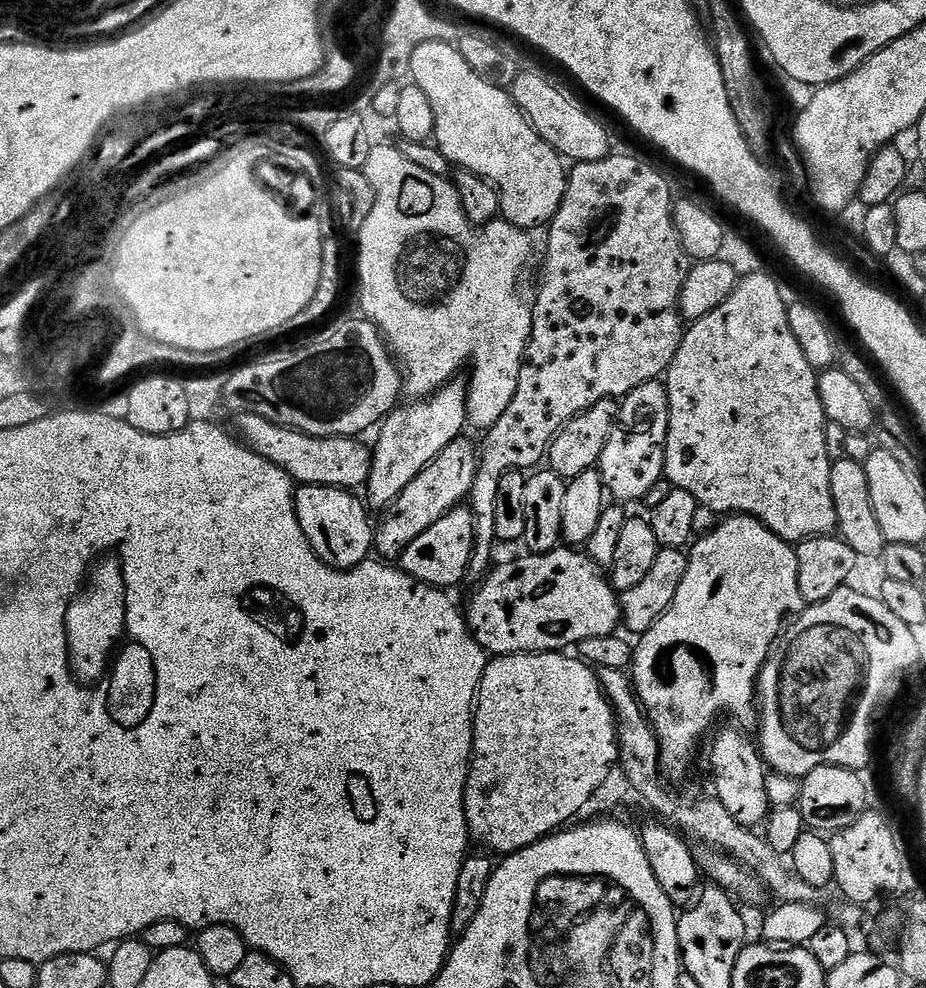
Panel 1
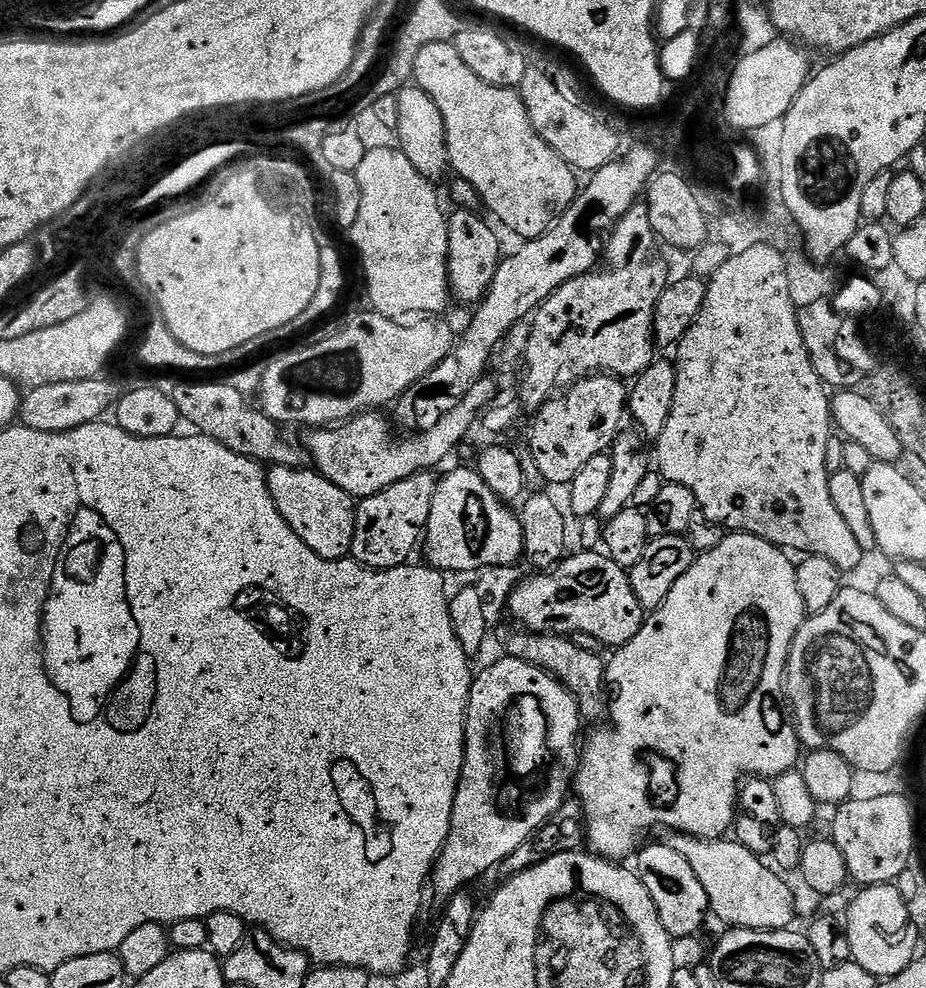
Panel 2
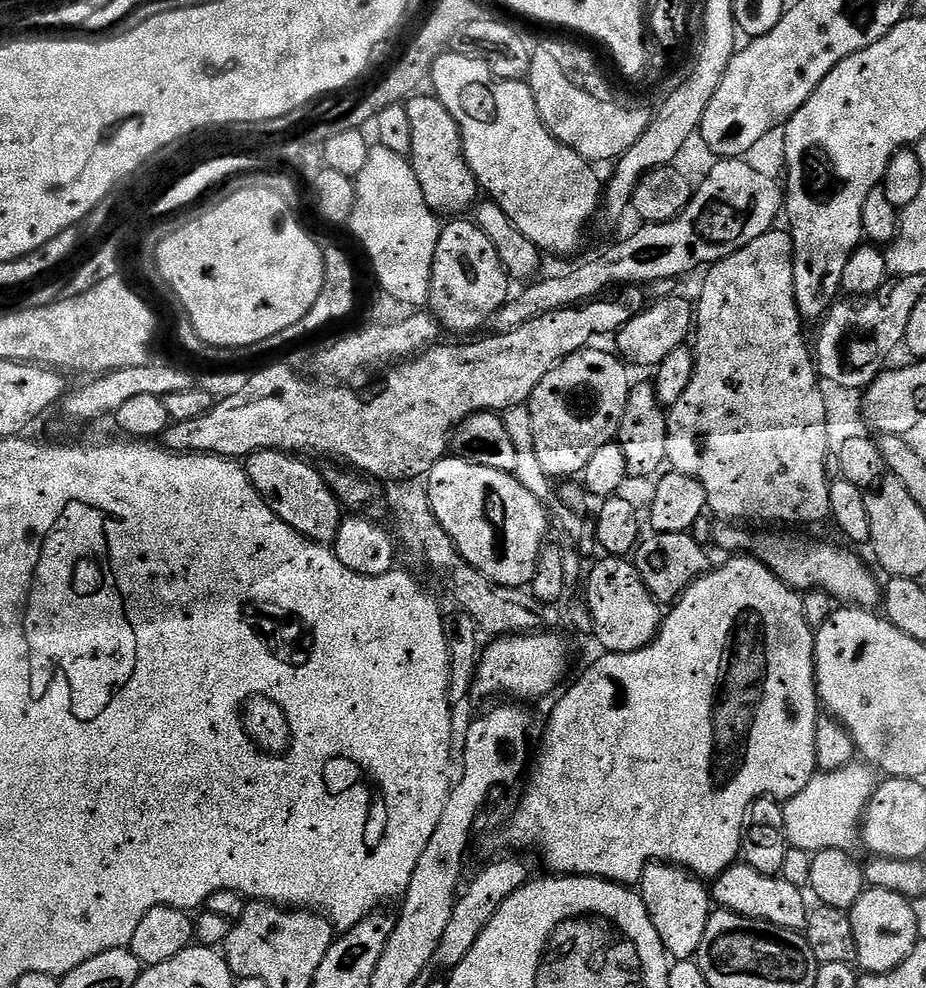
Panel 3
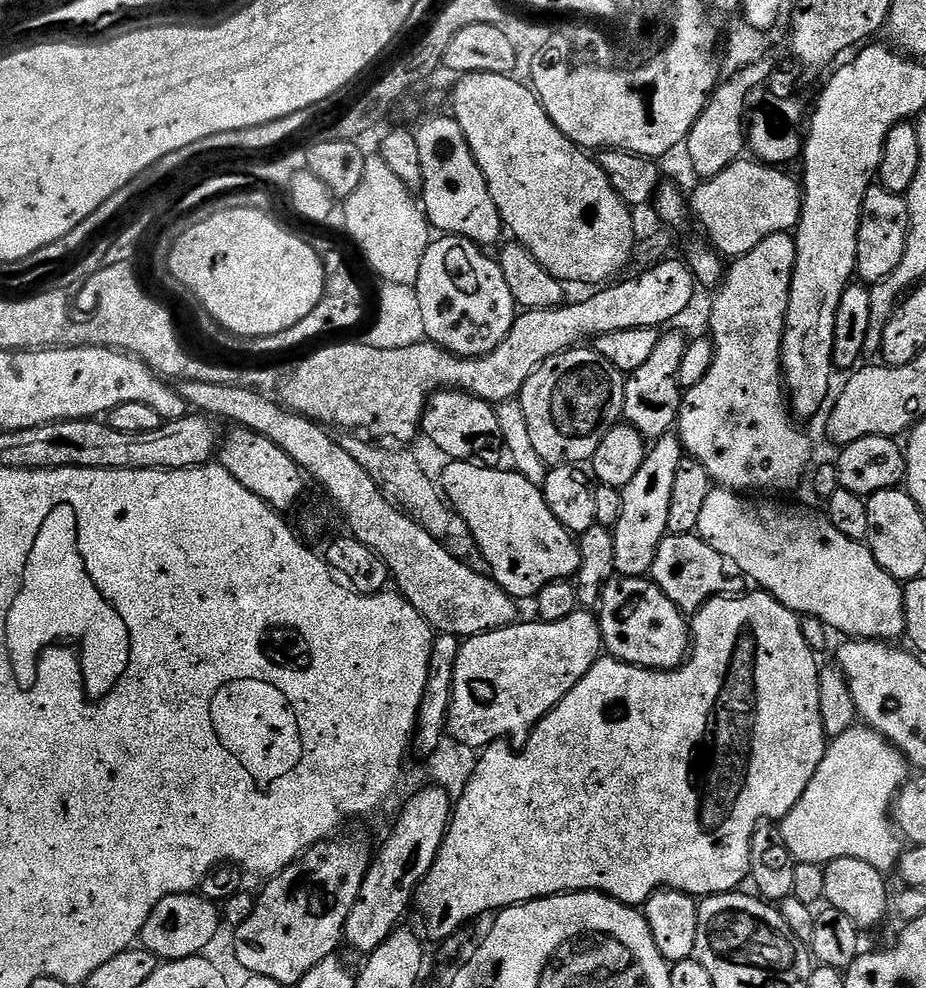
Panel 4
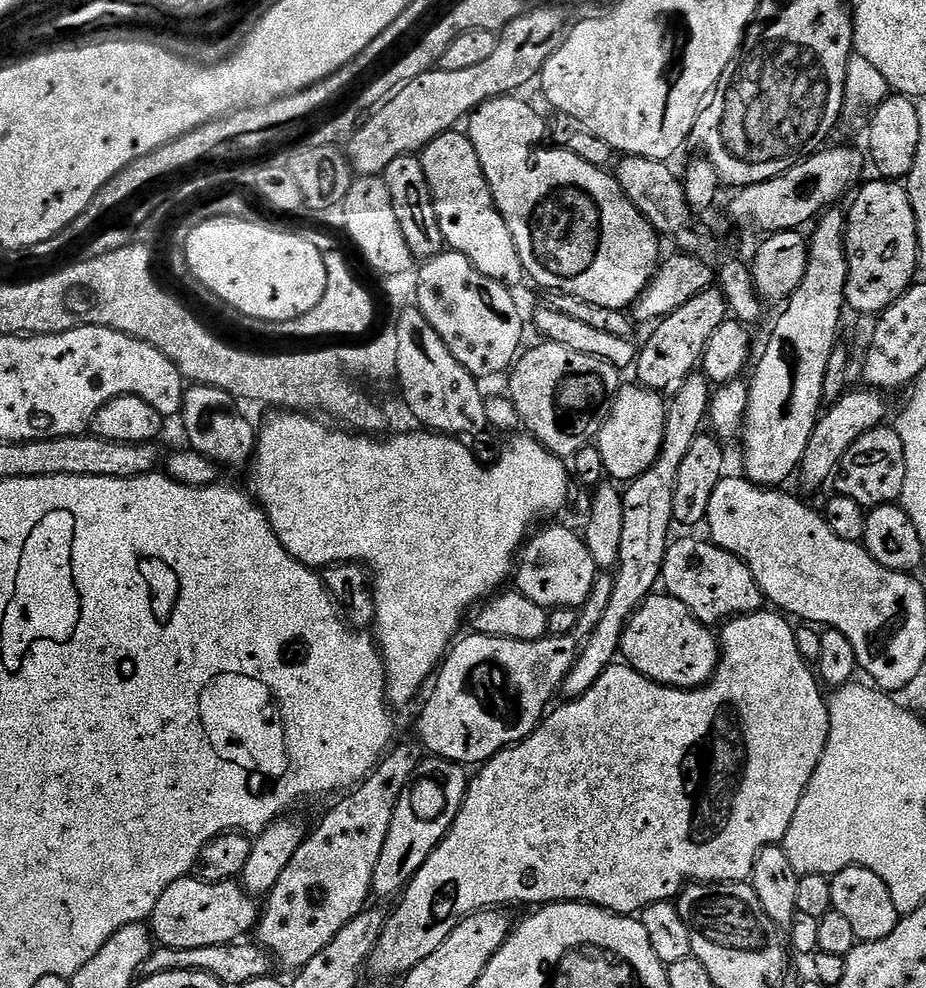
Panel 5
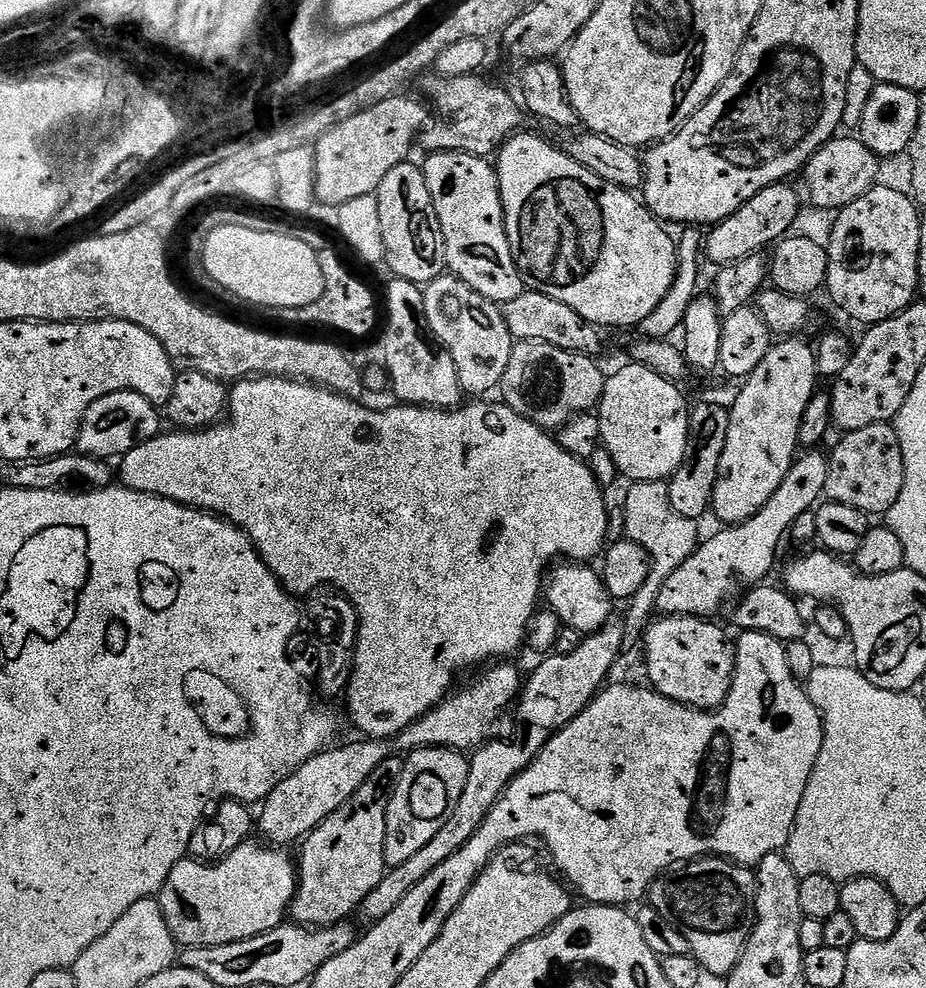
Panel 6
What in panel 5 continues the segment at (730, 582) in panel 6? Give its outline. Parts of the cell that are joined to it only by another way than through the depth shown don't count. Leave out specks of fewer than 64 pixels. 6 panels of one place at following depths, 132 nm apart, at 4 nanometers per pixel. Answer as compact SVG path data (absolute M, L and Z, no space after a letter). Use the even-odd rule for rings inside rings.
M876 390L845 391L844 397L836 404L831 405L816 421L814 434L810 434L810 442L806 446L806 454L802 458L798 469L799 475L804 475L804 480L810 487L816 488L819 484L824 484L833 479L836 474L836 467L840 464L840 459L858 442L858 438L863 432L869 432L881 427L888 416L888 404L883 400L881 393Z

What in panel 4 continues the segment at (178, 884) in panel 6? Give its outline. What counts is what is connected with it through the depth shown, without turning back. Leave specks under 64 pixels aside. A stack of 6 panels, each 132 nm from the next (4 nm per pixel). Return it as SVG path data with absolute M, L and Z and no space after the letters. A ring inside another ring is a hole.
M174 894L170 898L162 898L158 906L150 914L146 926L139 934L142 946L152 952L161 961L185 960L191 956L201 955L204 947L216 936L216 927L222 924L222 912L213 901L199 894Z

